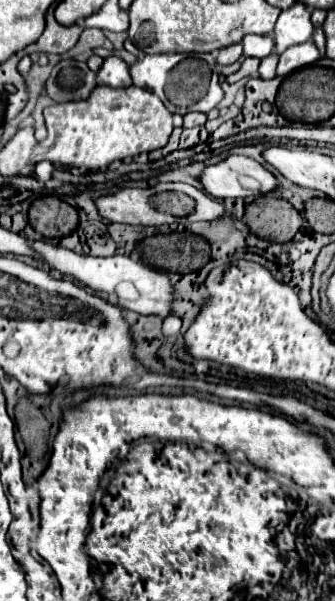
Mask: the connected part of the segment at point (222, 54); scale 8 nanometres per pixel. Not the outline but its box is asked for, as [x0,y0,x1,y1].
[217,43,243,65]

